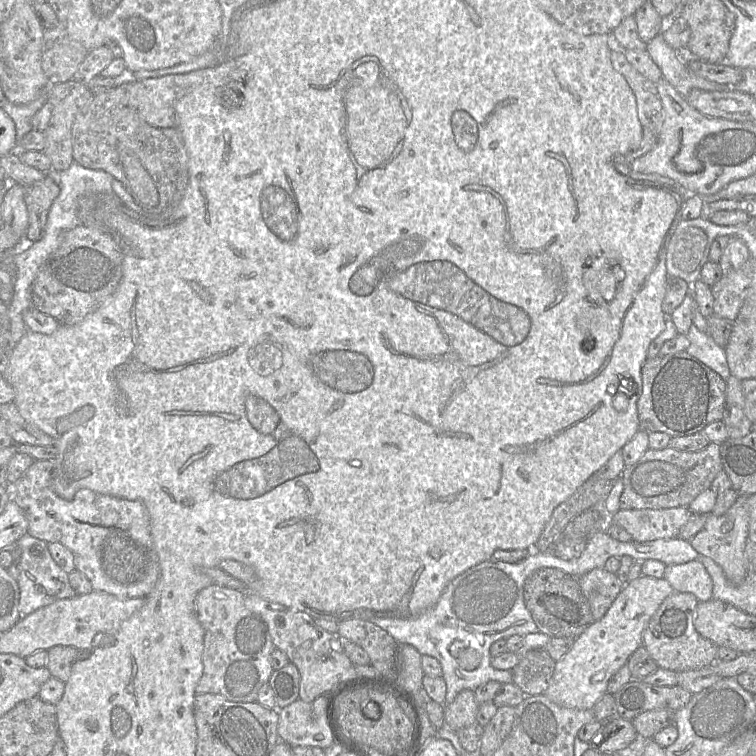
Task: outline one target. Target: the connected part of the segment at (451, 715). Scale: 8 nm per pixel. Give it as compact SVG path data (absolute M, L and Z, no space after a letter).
M461 690L455 699L444 706L444 723L453 731L458 731L477 722L479 704L474 691Z

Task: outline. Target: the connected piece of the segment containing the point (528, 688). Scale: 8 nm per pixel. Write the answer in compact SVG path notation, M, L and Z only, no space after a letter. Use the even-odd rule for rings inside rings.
M543 649L526 650L512 669L513 683L525 695L543 694L549 687L556 662Z

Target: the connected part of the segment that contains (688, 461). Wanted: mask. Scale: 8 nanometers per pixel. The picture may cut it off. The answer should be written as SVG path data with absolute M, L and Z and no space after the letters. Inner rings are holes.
M710 442L704 449L685 452L666 447L660 450L647 449L634 464L624 467L620 477L623 481L623 492L619 506L623 510L664 509L689 504L711 484L723 470L721 444Z

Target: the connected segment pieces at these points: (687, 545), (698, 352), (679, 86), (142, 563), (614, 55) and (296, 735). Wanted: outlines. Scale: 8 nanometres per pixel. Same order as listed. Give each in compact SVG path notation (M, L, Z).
M678 537L640 542L640 546L641 548L637 548L638 562L655 559L668 566L684 564L698 559L699 556L690 541Z
M694 324L691 325L686 336L690 340L686 352L727 381L731 374L725 348L719 346L708 333L700 331Z
M658 34L647 43L647 51L662 72L662 79L671 84L682 96L686 98L693 89L704 91L733 91L733 84L719 84L696 76L688 68L690 54L687 50L676 51L672 49Z
M35 460L28 470L11 487L11 499L24 511L28 519L30 536L46 543L59 542L74 556L76 570L82 572L91 582L96 592L106 592L120 599L146 597L155 587L160 566L151 536L148 511L138 500L126 500L96 493L90 489L79 490L70 501L59 497L51 488L51 473L54 461Z
M613 46L610 58L613 68L626 79L636 98L643 139L639 149L634 151L635 161L656 146L663 124L663 106L656 84L629 63L625 50Z
M321 695L308 703L298 699L278 709L280 740L296 746L315 746L322 749L333 743L330 723L330 697Z

